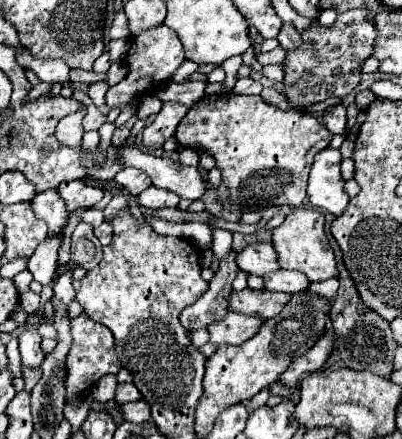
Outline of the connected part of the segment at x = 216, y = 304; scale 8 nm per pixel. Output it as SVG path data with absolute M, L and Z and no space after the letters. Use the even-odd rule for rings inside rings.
M234 247L226 257L220 259L220 267L210 281L210 289L190 307L186 307L180 315L180 323L186 329L198 329L202 325L210 325L220 321L228 313L228 293L232 291L232 281L238 273L236 267L236 251Z

